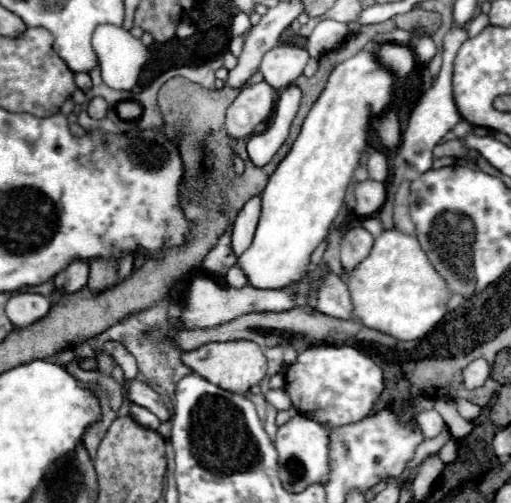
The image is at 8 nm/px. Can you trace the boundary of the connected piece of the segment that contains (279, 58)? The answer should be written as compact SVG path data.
M275 46L263 56L259 72L275 90L283 90L303 74L307 60L309 52L305 48Z

